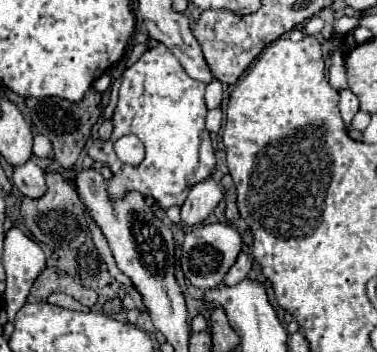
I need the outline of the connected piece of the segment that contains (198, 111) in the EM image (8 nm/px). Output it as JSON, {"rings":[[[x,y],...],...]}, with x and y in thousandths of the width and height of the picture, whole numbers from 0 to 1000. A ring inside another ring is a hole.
{"rings":[[[414,128],[414,134],[398,134],[355,185],[345,185],[340,196],[329,196],[324,207],[324,241],[318,241],[318,276],[313,276],[313,298],[302,310],[302,327],[297,327],[297,349],[302,349],[302,372],[297,372],[297,395],[292,401],[249,401],[244,418],[233,423],[233,440],[260,457],[260,463],[276,463],[292,474],[297,486],[297,509],[281,514],[281,531],[286,531],[286,554],[297,565],[318,565],[329,560],[334,548],[345,543],[361,543],[382,560],[403,560],[414,571],[414,582],[424,594],[451,594],[456,582],[483,582],[493,571],[493,554],[509,531],[509,503],[531,469],[531,406],[536,406],[536,378],[541,378],[541,338],[546,338],[546,321],[552,321],[552,304],[546,304],[546,287],[541,287],[541,236],[499,219],[499,207],[483,196],[477,173],[456,156],[456,145],[440,134],[440,128]],[[324,384],[361,384],[382,418],[387,418],[387,452],[366,469],[366,474],[350,474],[350,469],[329,469],[308,435],[302,435],[302,418],[297,406],[308,395],[318,395]]]}

